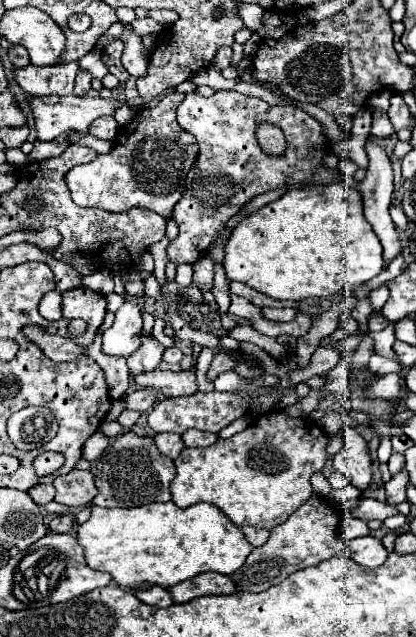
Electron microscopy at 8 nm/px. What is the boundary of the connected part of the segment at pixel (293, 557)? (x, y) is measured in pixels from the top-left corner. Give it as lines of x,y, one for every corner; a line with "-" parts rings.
312,495
302,507
298,507
288,517
288,521
272,527
270,539
248,555
242,569
234,571
232,579
238,587
238,591
260,593
260,591
270,589
274,583
284,581
290,573
294,573
298,569
316,565
324,559
350,555
346,551
346,541
342,541
338,537
338,525
340,525
340,515
334,513
334,509
328,505
328,501
324,501
318,495

